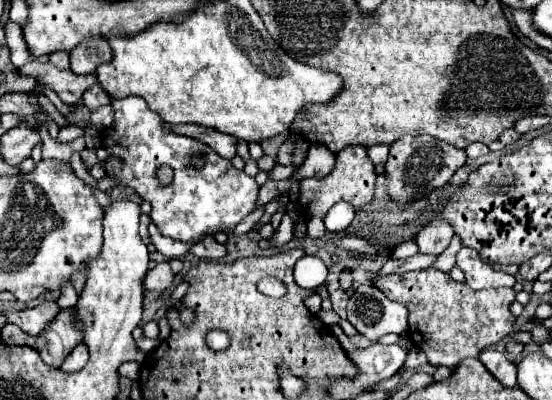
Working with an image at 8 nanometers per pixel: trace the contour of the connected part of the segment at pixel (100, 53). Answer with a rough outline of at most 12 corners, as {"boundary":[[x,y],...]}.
{"boundary":[[88,39],[70,53],[70,69],[96,73],[112,61],[106,39]]}

